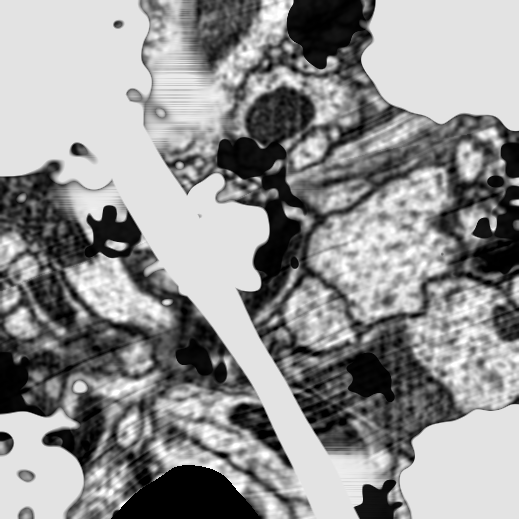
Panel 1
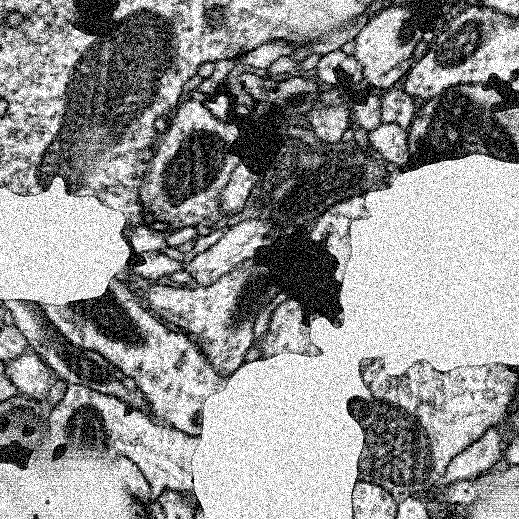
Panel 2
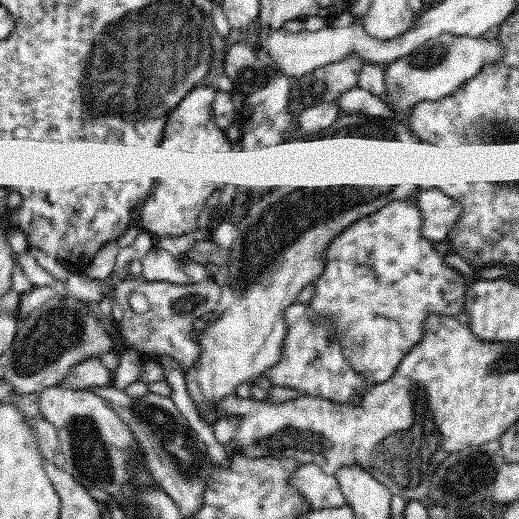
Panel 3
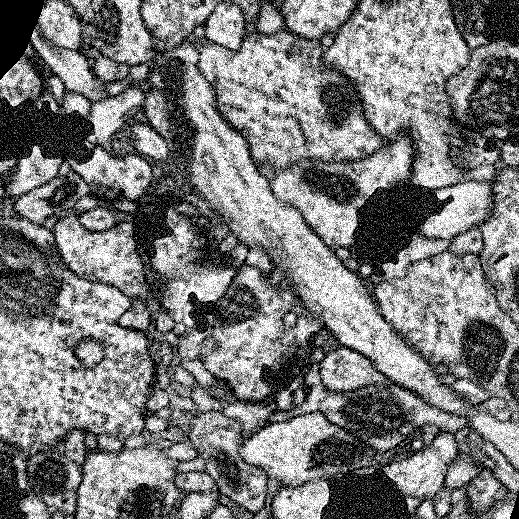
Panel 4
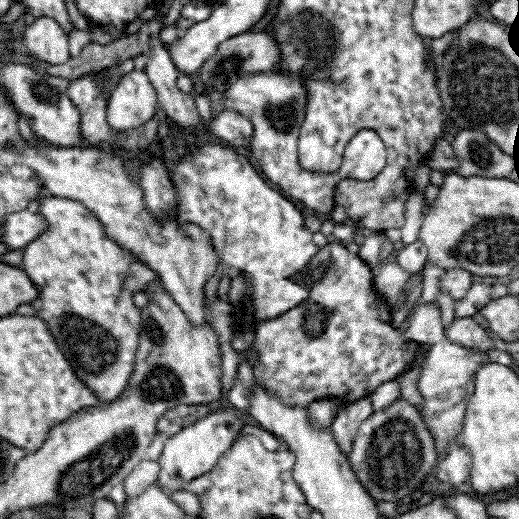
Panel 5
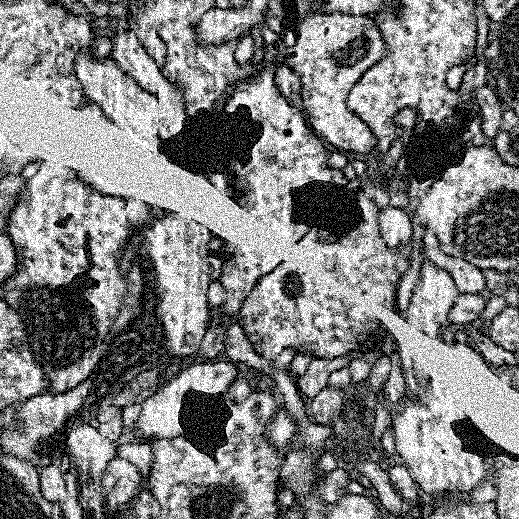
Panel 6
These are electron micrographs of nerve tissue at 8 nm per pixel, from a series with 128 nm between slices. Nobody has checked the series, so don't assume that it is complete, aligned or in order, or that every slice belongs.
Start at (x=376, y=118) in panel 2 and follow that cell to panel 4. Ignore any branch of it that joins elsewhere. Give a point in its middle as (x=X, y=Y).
(x=146, y=142)

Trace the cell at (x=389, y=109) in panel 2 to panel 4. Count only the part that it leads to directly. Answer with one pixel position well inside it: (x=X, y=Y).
(x=108, y=72)

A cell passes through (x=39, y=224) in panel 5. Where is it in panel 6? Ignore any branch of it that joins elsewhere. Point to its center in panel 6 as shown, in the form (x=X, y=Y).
(x=4, y=195)

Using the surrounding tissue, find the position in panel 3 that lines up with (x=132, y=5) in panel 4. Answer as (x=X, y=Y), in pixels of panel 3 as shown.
(x=438, y=80)

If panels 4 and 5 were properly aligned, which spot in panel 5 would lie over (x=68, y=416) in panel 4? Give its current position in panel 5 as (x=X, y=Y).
(x=426, y=151)

